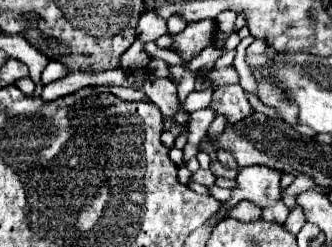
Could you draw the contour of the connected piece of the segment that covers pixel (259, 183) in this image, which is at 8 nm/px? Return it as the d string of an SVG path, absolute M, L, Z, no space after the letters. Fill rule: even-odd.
M246 166L240 170L236 182L238 186L232 188L232 198L222 202L222 210L230 210L240 200L250 200L262 208L262 218L266 222L284 224L290 210L284 206L280 196L280 178L274 170L264 170L264 166Z

